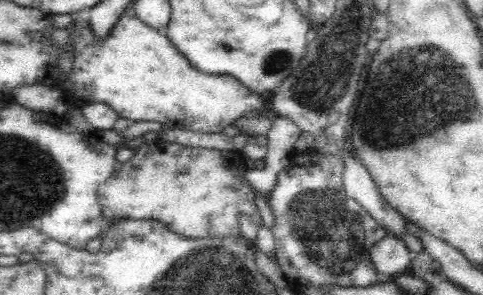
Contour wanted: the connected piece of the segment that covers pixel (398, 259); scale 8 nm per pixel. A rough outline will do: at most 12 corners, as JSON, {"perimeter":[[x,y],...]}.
{"perimeter":[[388,235],[371,246],[377,273],[399,275],[410,269],[412,254]]}

